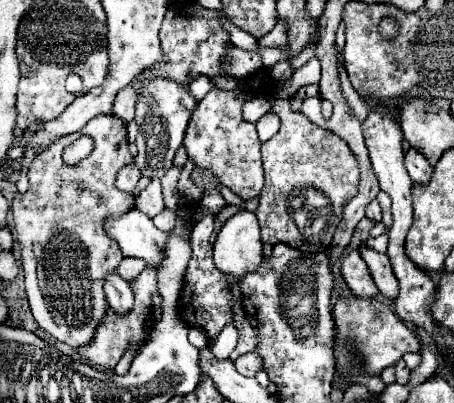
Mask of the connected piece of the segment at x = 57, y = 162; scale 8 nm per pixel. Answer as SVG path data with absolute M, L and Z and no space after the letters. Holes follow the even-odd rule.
M100 114L92 118L80 132L60 138L56 144L52 144L50 148L40 152L40 156L36 156L36 160L28 170L30 188L28 192L17 193L11 206L14 228L18 234L20 252L22 252L26 294L28 294L34 320L50 336L54 336L56 340L72 348L82 348L92 342L100 320L108 314L108 308L110 308L104 294L104 278L118 270L124 256L118 244L108 240L102 228L102 222L112 214L124 214L134 208L134 194L122 192L114 186L114 178L118 170L126 164L132 164L132 154L128 152L128 140L126 140L126 124L112 114ZM78 136L92 136L94 150L80 164L66 166L62 162L62 150L74 140L78 140Z

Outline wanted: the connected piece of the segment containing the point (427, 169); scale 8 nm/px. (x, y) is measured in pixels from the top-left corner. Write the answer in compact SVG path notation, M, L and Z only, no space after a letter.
M410 148L404 154L404 166L406 166L406 172L410 174L412 182L416 182L416 184L426 184L430 180L430 176L432 176L430 162L414 148Z

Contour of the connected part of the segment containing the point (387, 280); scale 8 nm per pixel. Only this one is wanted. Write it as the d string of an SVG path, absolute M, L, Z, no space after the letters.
M364 244L360 246L360 254L364 256L364 262L368 264L368 268L372 272L372 278L374 278L380 294L384 298L394 300L398 296L398 280L396 280L396 276L392 272L388 256L380 254L380 252L374 252L374 250L366 248Z

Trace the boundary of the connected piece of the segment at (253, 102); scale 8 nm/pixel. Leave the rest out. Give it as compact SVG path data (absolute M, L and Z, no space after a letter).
M254 96L254 98L248 98L242 106L242 118L246 122L258 122L268 110L272 108L272 102L268 96Z

